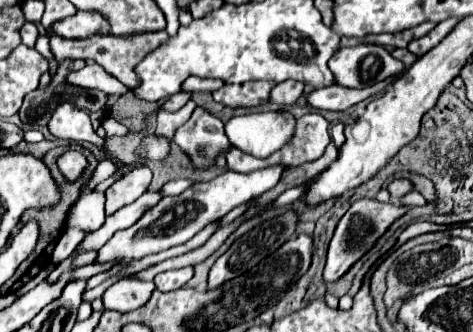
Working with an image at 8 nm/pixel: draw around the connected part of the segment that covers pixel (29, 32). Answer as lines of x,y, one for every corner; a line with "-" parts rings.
26,22
24,28
20,28
20,36
22,36
22,42
26,46
34,46
36,42
36,36
38,36
38,28
34,22

